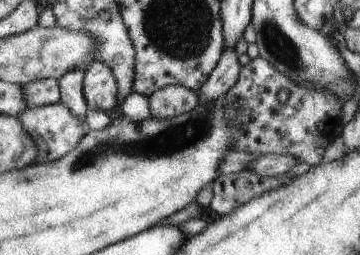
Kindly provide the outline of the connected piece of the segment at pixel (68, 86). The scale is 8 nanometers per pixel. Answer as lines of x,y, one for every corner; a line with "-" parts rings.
74,68
64,72
57,79
59,84
59,102
62,102
72,116
78,120
84,120
89,109
83,95
83,72
84,68

